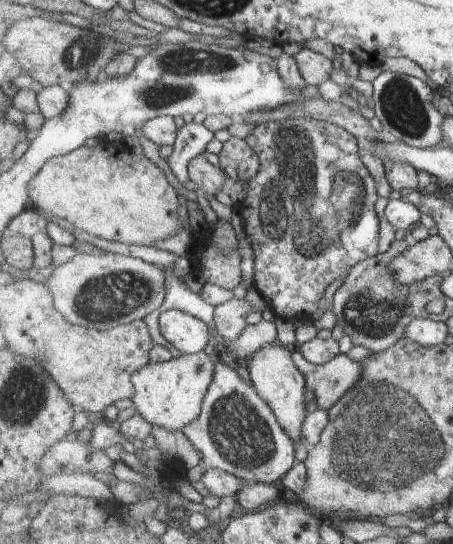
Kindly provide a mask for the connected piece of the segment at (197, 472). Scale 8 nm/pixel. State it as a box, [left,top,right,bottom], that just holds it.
[183,357,297,485]

